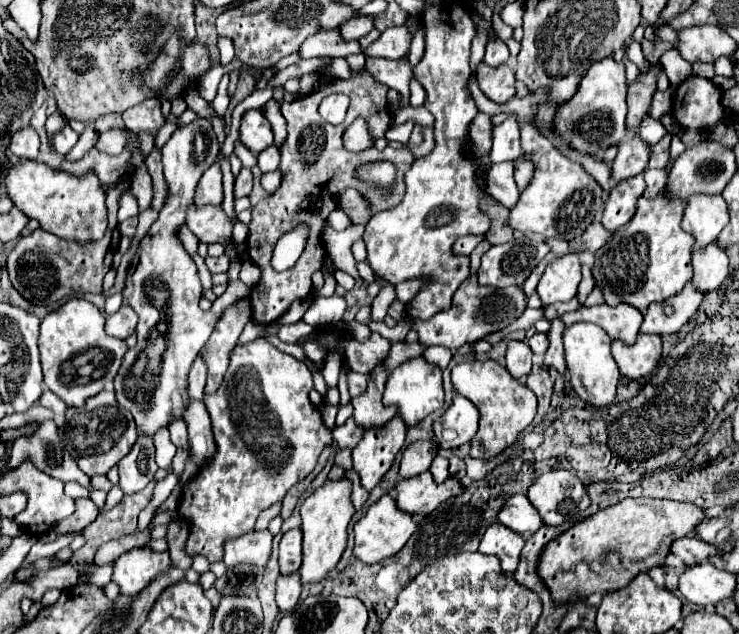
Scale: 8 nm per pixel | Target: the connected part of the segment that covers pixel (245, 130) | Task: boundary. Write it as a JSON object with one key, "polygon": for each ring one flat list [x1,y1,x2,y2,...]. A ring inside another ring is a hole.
{"polygon":[[259,109,247,111,241,121,239,141,253,153,261,153,263,149,273,145,273,131,269,121,263,117]]}

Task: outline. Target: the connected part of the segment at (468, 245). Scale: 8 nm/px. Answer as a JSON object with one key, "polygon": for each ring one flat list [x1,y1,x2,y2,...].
{"polygon":[[473,237,473,239,457,239,453,251,455,253,463,253,463,255,471,255,471,251,483,241,483,237]]}

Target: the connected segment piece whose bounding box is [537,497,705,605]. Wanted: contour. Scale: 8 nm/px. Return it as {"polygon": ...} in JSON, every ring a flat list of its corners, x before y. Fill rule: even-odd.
{"polygon":[[645,497,625,499,575,523,549,541,541,551,541,561,537,561,537,575,549,589,555,605,569,603,571,595,585,601,595,591,617,591,635,575,663,565,671,543,695,531,695,525,703,519,703,511,691,503]]}

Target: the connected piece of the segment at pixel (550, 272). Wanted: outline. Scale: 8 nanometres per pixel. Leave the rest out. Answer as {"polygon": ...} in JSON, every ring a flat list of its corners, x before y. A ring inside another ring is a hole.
{"polygon":[[567,253,559,259,553,259,537,285,537,293,543,305,551,305,557,301,569,301,577,295,577,287,581,283,581,267,579,255]]}

